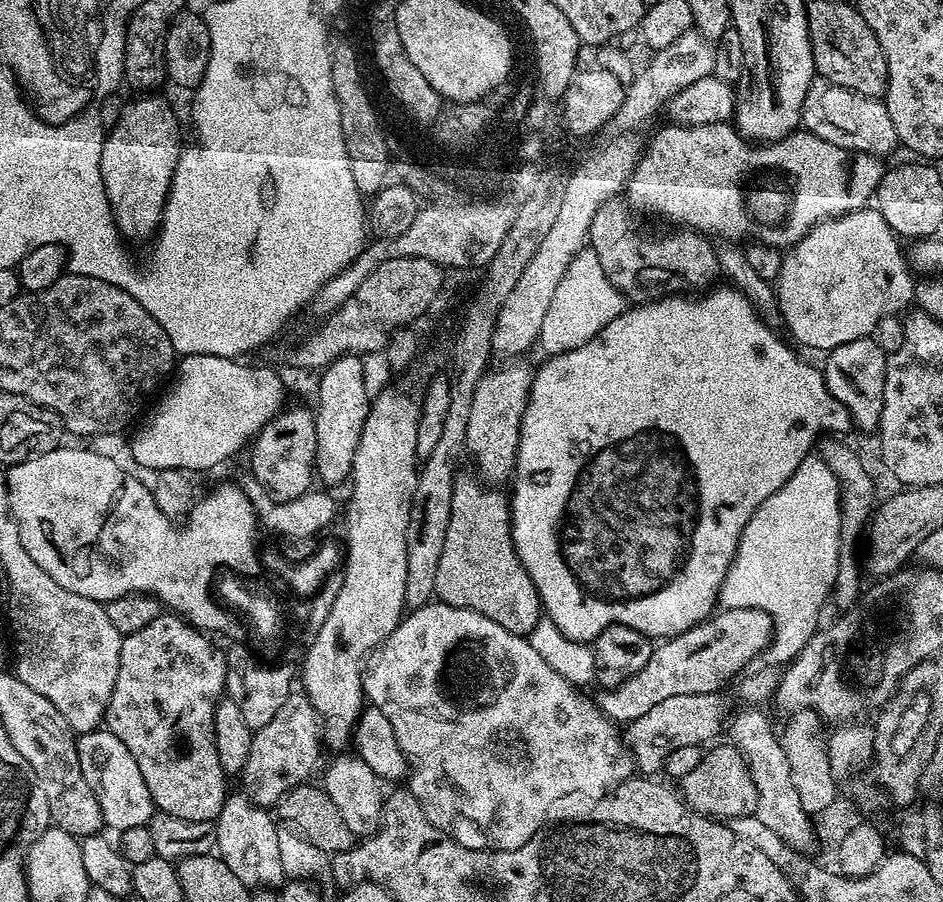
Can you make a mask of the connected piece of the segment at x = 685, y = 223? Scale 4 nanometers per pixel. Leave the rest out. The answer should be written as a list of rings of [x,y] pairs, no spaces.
[[[675,122],[669,125],[649,142],[648,149],[645,152],[643,149],[637,159],[626,185],[627,203],[637,213],[653,212],[664,220],[673,220],[676,223],[673,225],[721,241],[756,241],[779,250],[793,248],[815,224],[869,207],[886,171],[881,157],[834,146],[834,142],[826,142],[807,130],[791,132],[783,140],[742,146],[742,142],[738,142],[739,131],[728,122],[706,126]]]

